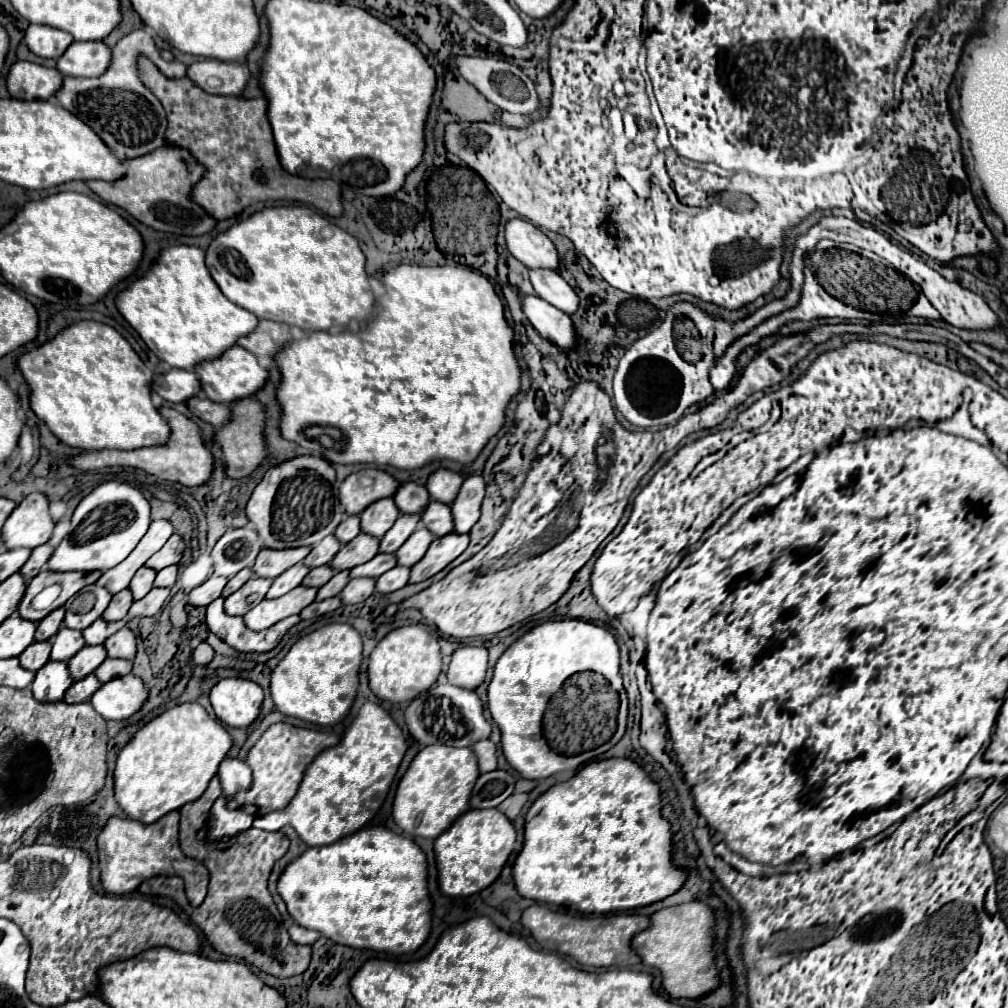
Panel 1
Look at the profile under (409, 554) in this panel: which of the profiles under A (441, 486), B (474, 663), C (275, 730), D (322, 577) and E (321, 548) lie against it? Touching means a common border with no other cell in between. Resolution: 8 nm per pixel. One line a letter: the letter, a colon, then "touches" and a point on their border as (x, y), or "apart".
A: apart
B: apart
C: apart
D: apart
E: apart

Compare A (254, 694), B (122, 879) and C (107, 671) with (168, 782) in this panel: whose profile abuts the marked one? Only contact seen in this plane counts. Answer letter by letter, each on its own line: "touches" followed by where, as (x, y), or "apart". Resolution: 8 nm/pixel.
A: touches (220, 722)
B: touches (152, 821)
C: apart

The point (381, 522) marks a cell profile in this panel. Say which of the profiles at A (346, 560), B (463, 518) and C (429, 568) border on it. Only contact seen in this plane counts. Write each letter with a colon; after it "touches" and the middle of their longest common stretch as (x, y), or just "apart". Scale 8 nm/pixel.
A: touches (371, 535)
B: apart
C: apart

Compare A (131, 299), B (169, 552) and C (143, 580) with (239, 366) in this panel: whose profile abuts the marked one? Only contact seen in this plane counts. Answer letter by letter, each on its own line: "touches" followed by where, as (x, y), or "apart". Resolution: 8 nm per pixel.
A: touches (216, 357)
B: apart
C: apart

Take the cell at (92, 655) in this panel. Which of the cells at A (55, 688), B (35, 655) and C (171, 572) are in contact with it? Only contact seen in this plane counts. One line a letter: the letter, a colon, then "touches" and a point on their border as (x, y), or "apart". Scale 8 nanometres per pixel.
A: touches (69, 672)
B: apart
C: apart

